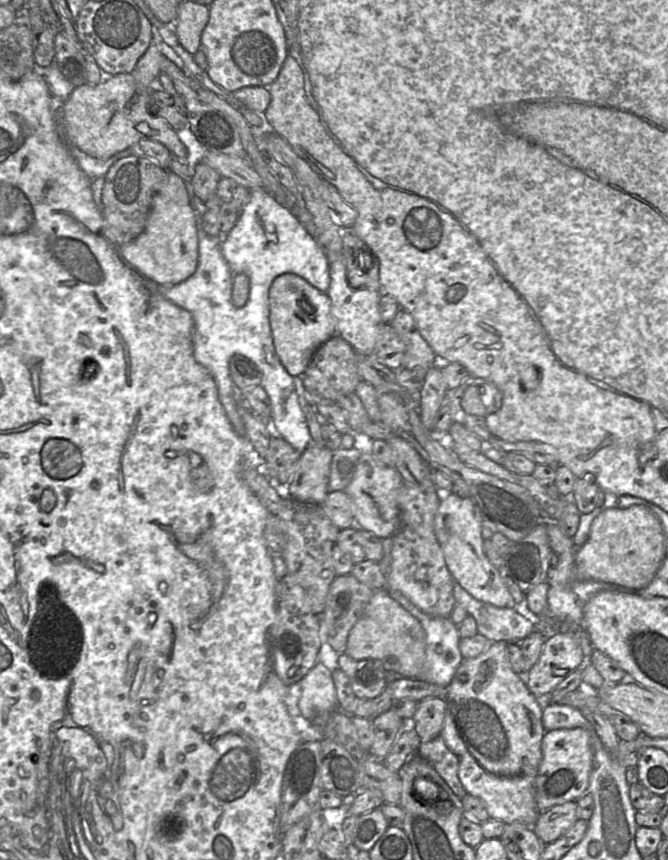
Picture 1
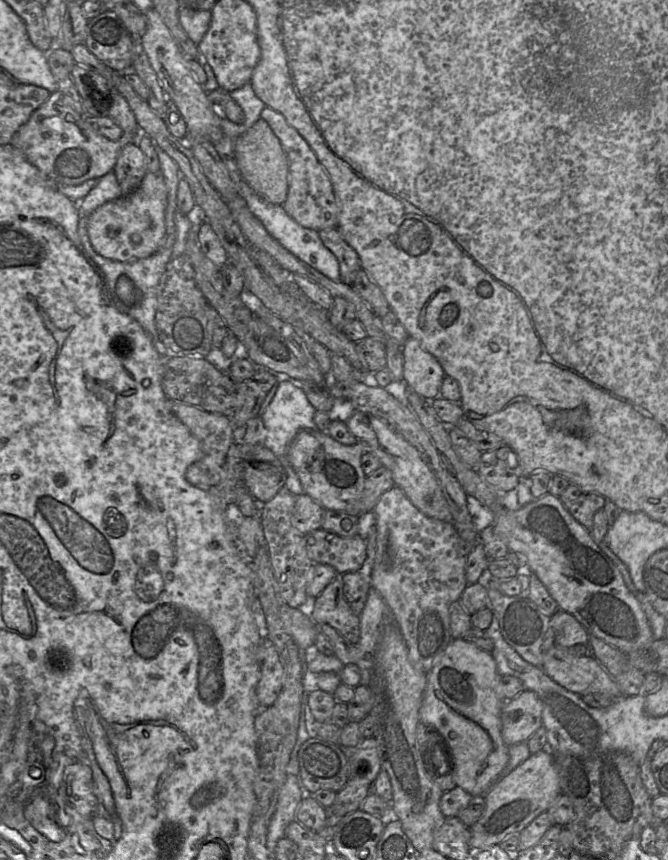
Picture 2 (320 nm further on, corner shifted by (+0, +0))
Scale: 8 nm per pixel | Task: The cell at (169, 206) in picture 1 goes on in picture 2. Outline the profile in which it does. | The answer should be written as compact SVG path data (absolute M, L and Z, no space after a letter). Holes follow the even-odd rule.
M148 172L134 191L99 206L90 214L87 223L94 250L107 259L121 262L154 254L164 244L167 195L167 186L161 172Z

